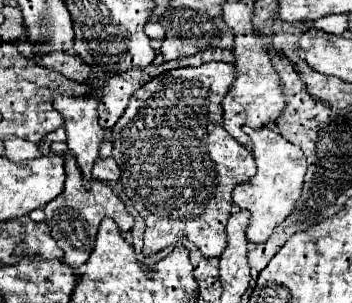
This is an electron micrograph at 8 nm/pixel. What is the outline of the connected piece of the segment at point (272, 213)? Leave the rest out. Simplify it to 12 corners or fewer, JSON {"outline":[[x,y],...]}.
{"outline":[[246,126],[258,172],[232,200],[258,244],[294,210],[306,158],[266,126]]}

